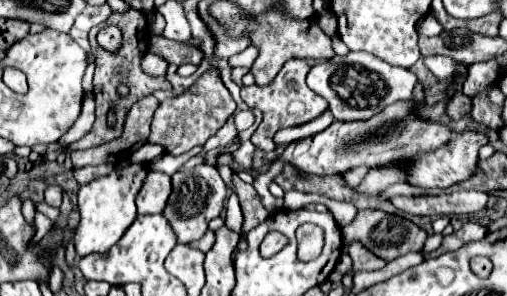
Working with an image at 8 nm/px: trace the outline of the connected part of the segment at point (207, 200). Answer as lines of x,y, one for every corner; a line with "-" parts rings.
199,164
191,170
181,170
173,174
173,192
169,196
169,204
163,216
177,232
179,244
187,244
191,240
199,240
207,232
209,220
217,218
225,208
227,200
227,186
219,176
219,170
211,164

